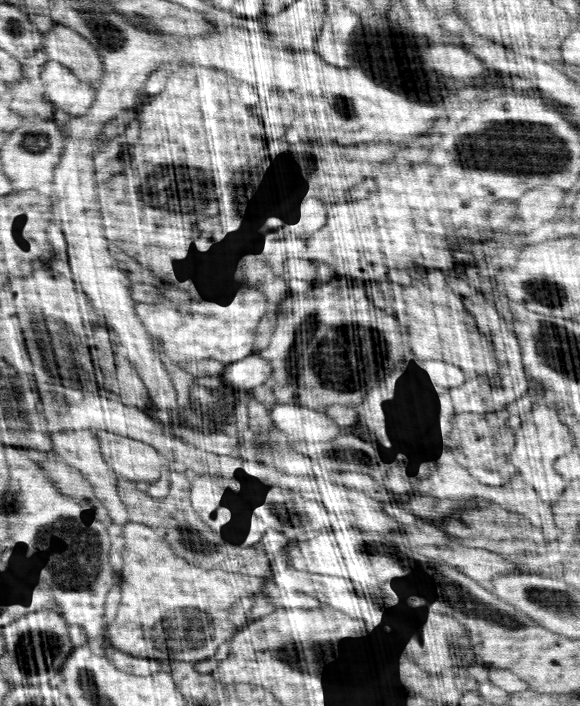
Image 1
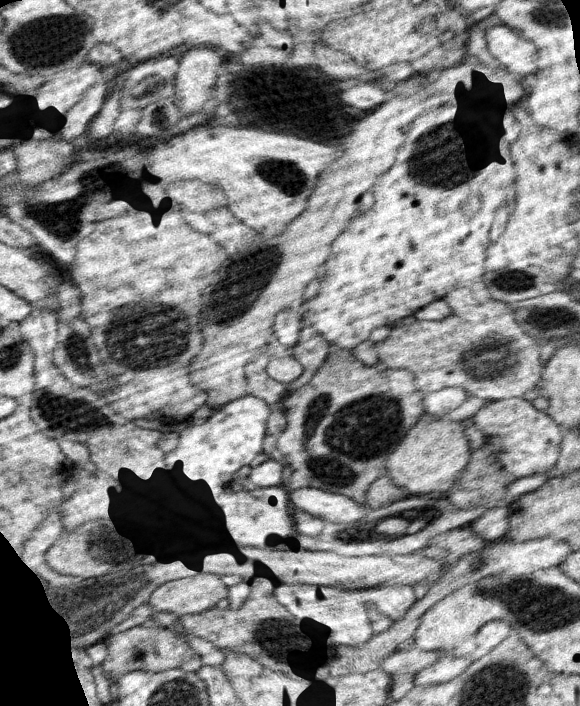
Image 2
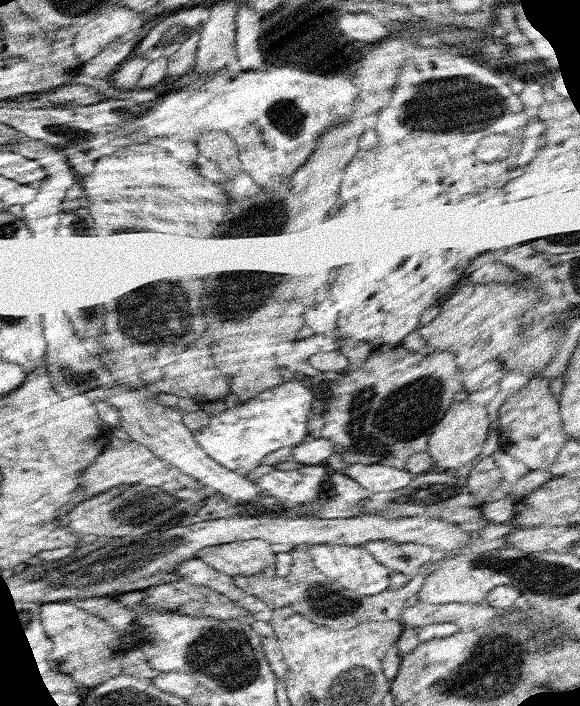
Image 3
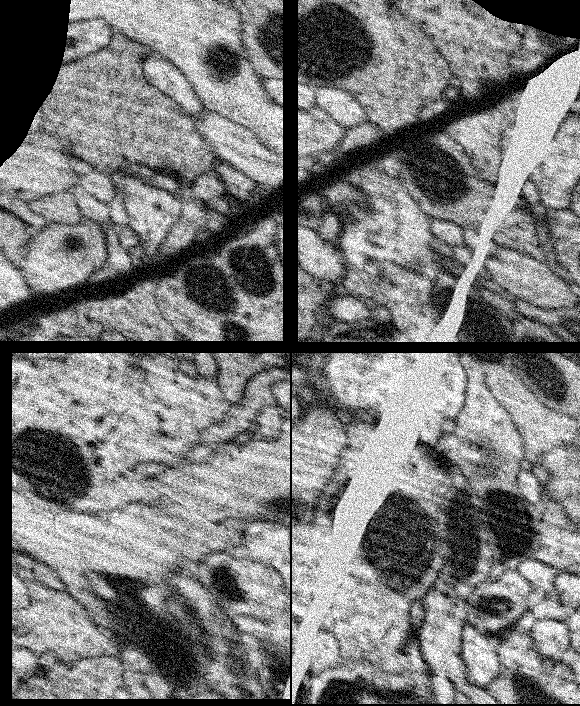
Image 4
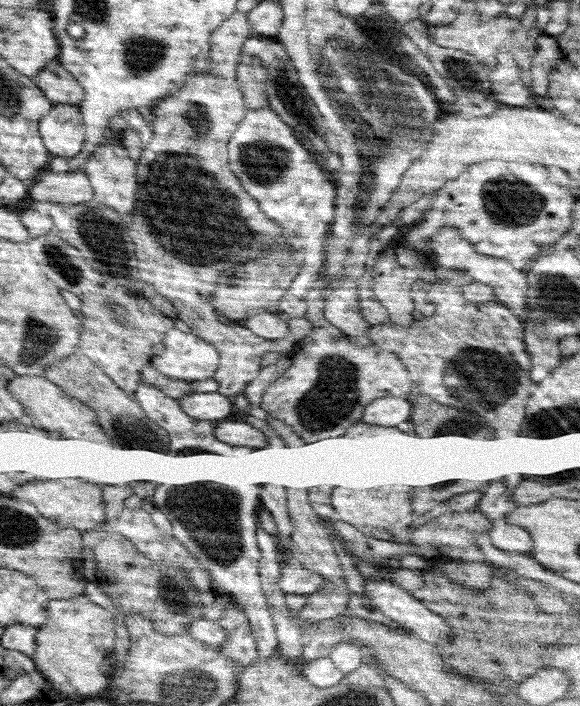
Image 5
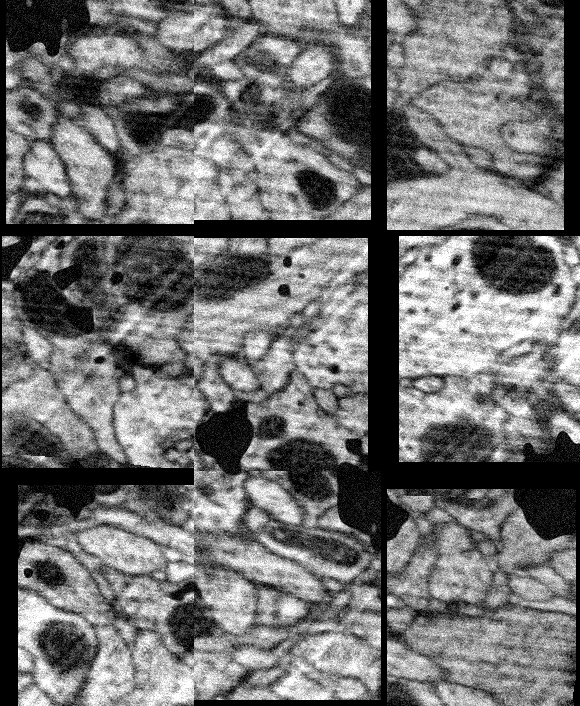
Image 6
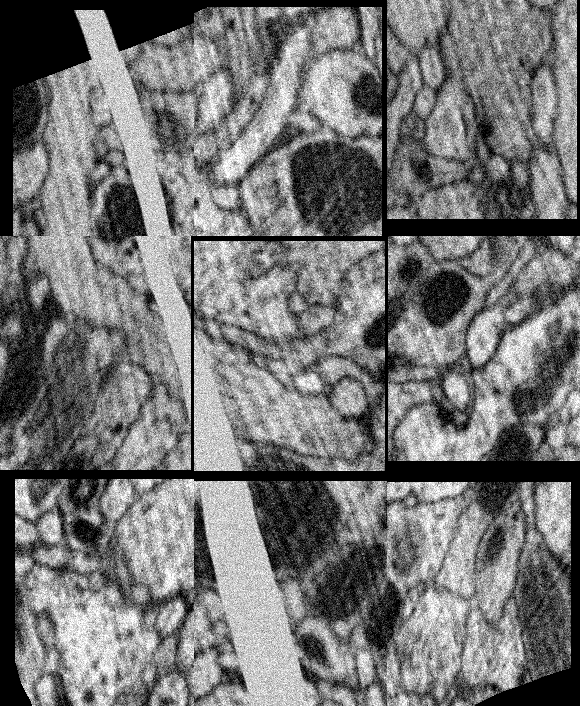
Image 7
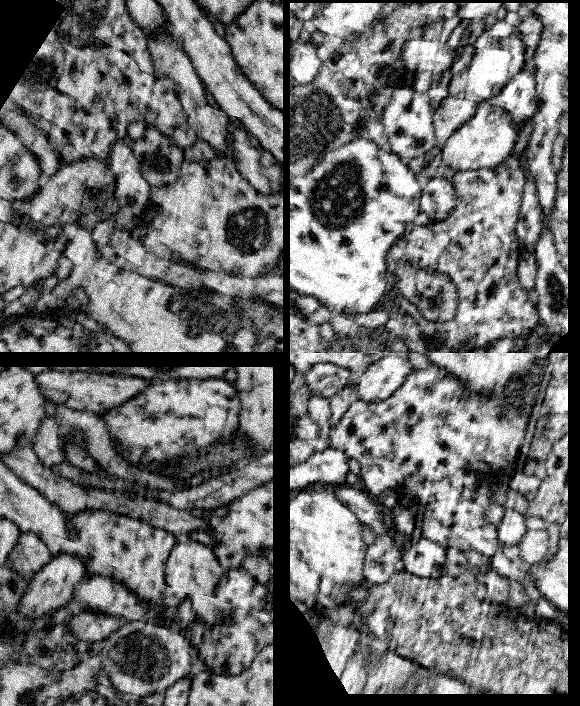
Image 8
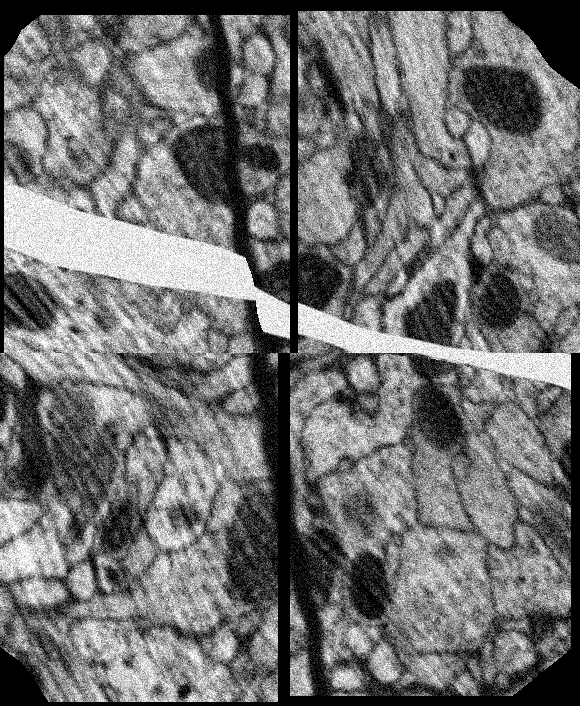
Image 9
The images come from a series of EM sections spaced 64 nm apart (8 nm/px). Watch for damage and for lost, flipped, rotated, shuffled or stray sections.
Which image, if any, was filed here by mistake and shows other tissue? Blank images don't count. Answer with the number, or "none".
8

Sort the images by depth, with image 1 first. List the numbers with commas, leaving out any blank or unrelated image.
1, 3, 2, 6, 4, 7, 9, 5

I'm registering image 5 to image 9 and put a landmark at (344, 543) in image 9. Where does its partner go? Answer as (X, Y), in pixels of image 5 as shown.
(103, 281)

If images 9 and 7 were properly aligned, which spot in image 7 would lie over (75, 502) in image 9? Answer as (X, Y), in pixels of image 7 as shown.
(37, 442)

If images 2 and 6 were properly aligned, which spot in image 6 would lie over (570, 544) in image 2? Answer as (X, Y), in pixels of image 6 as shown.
(456, 677)

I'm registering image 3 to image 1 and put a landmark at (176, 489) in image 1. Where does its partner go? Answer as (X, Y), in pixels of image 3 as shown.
(298, 564)

